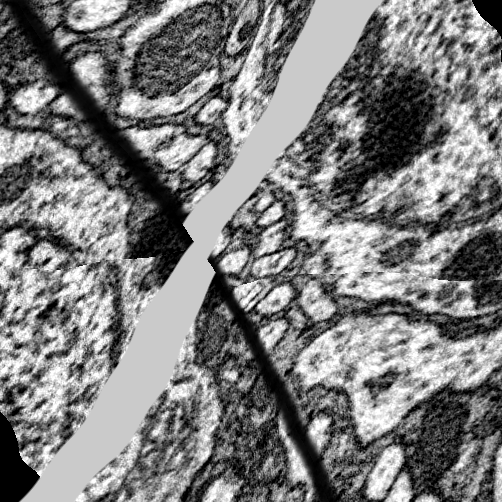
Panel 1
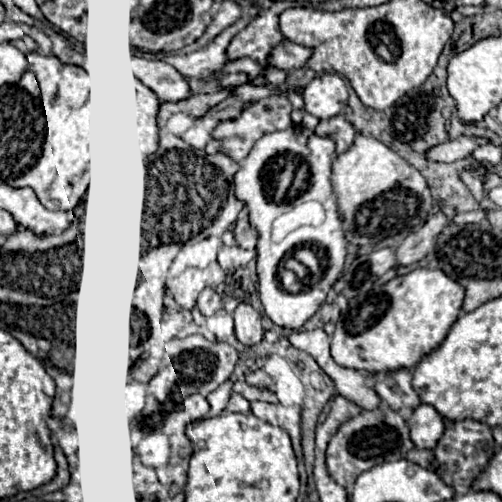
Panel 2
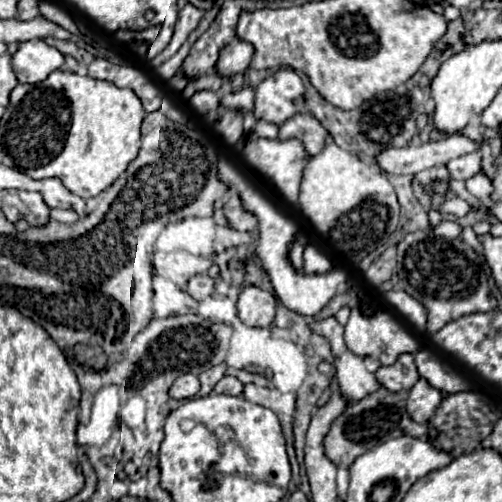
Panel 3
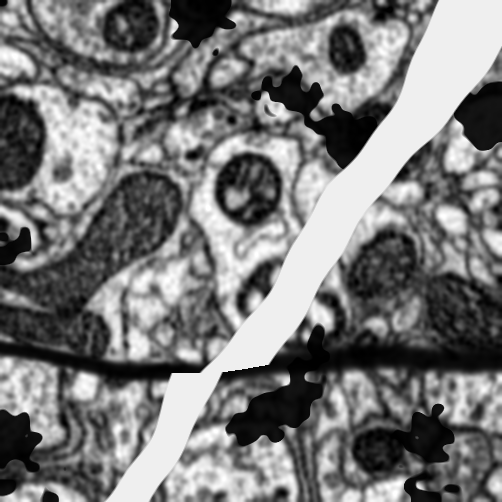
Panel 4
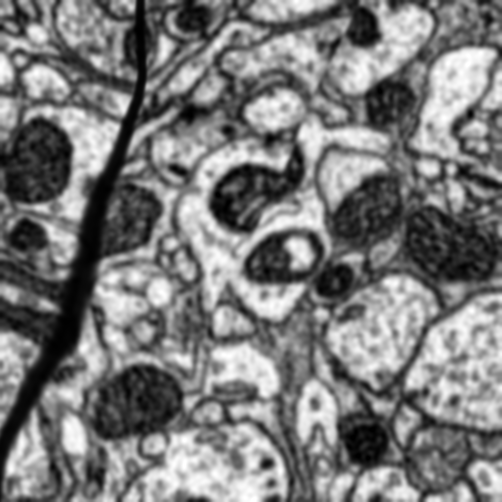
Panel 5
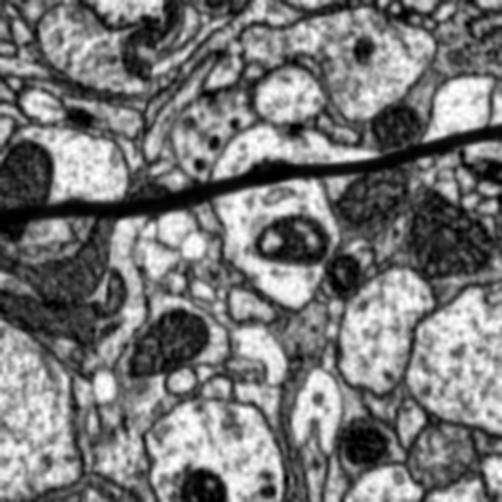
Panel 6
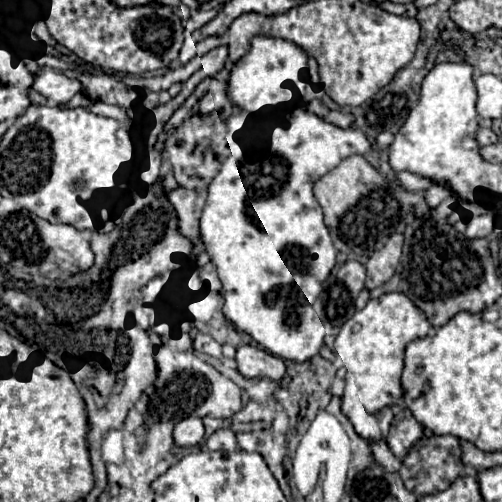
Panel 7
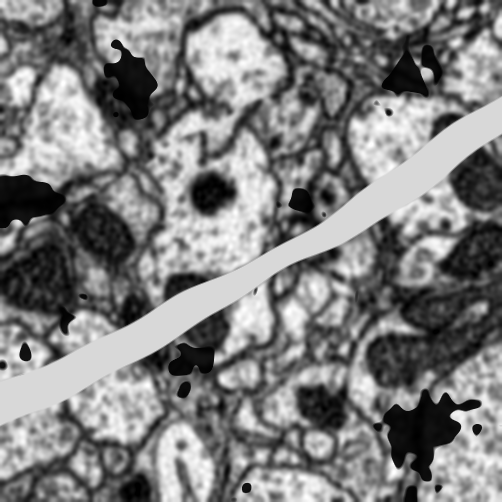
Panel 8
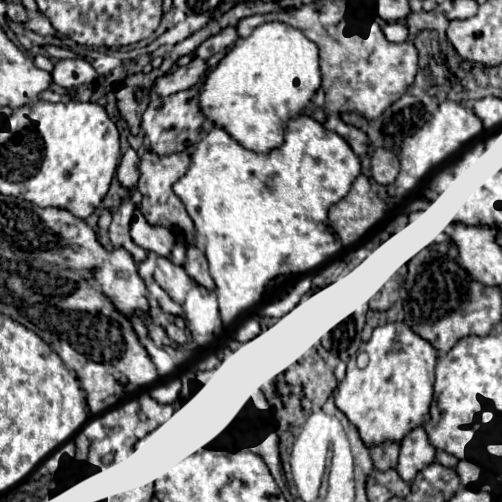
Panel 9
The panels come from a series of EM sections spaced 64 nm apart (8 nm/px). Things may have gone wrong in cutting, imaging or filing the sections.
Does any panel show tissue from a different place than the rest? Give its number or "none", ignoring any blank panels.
1

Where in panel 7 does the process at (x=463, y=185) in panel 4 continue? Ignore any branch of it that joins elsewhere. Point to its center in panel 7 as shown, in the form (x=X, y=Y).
(x=485, y=137)

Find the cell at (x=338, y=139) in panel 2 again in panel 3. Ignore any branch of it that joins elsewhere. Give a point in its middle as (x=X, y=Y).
(x=304, y=127)

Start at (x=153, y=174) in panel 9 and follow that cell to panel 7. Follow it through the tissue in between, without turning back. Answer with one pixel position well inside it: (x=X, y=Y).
(x=189, y=204)

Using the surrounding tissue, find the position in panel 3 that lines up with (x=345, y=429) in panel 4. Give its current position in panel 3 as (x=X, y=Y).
(x=339, y=416)

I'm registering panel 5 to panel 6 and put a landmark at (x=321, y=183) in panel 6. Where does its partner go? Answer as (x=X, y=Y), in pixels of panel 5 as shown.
(x=322, y=199)

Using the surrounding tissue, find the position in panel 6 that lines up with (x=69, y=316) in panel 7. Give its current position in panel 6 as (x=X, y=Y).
(x=57, y=297)

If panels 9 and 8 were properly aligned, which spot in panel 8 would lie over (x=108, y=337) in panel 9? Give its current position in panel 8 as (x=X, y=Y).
(x=386, y=362)

